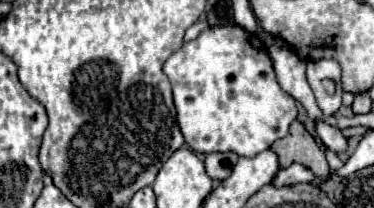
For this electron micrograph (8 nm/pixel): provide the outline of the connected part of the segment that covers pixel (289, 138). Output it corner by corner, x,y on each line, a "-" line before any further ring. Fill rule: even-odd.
294,120
290,124
290,132
282,140
274,142
270,150
274,150
278,156
280,168
288,168
292,162
300,162
308,166
318,178
326,178
330,174
324,152
300,120

